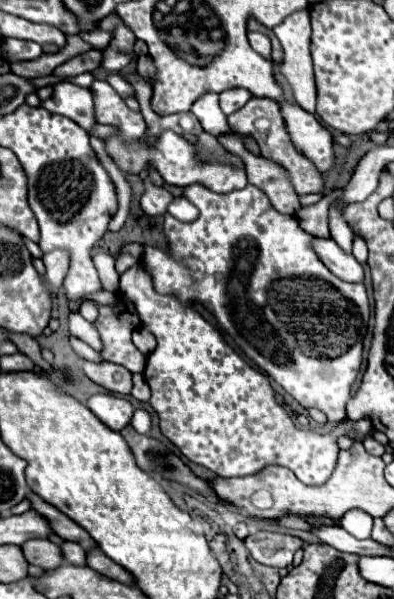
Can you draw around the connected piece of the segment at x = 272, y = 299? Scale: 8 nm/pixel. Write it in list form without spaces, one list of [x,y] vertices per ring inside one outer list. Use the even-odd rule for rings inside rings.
[[[189,185],[189,187],[183,189],[183,195],[185,195],[185,199],[189,199],[199,209],[199,217],[195,221],[191,221],[191,223],[183,223],[183,221],[175,219],[173,215],[165,215],[165,235],[167,235],[167,241],[169,241],[169,251],[163,251],[163,249],[157,249],[157,247],[145,247],[145,253],[143,253],[143,263],[145,263],[145,269],[153,277],[155,289],[159,293],[173,293],[173,295],[177,295],[177,297],[181,297],[183,301],[189,301],[189,303],[193,303],[195,299],[203,301],[213,311],[213,315],[217,317],[219,325],[235,339],[235,343],[263,371],[267,371],[295,401],[299,401],[305,409],[309,409],[309,407],[321,409],[327,415],[329,423],[343,421],[345,419],[345,405],[347,405],[347,401],[351,397],[351,385],[357,379],[357,373],[361,369],[363,339],[367,335],[367,323],[369,323],[369,297],[367,297],[365,285],[351,285],[351,283],[345,283],[345,281],[337,279],[323,265],[319,255],[315,253],[315,249],[313,249],[315,237],[301,229],[301,225],[299,225],[295,215],[279,213],[271,205],[267,195],[261,189],[257,189],[255,185],[247,185],[245,189],[231,191],[231,193],[215,193],[211,189],[205,189],[203,185]]]

